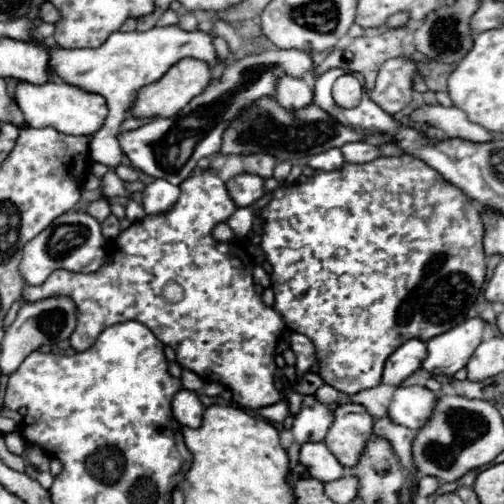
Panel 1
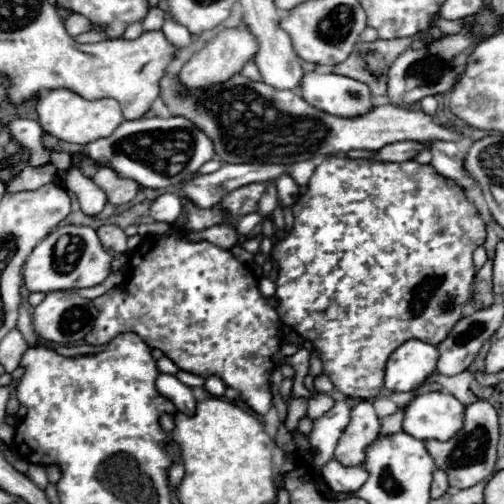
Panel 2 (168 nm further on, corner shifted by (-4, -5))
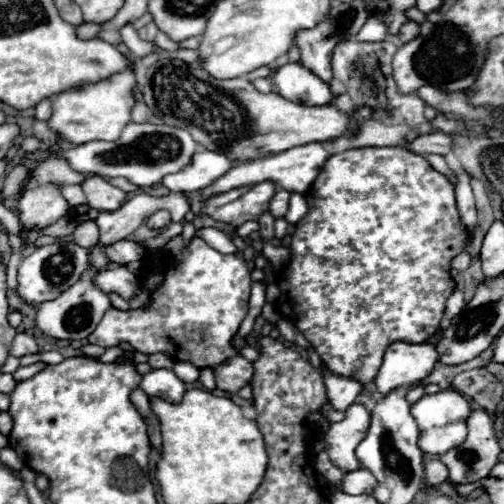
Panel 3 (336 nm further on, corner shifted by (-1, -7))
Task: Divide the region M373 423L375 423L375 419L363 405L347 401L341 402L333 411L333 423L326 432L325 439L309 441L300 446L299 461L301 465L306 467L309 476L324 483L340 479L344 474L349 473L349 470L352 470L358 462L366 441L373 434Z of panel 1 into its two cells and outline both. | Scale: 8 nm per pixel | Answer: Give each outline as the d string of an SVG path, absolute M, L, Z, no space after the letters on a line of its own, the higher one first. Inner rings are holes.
M347 401L341 402L333 411L333 423L326 432L325 439L323 439L324 444L334 453L336 460L341 465L352 470L358 462L360 454L362 454L366 441L373 434L373 423L375 423L375 419L363 405Z
M324 441L303 443L299 450L301 465L304 465L309 476L315 477L316 480L329 483L349 473L349 470L336 460Z

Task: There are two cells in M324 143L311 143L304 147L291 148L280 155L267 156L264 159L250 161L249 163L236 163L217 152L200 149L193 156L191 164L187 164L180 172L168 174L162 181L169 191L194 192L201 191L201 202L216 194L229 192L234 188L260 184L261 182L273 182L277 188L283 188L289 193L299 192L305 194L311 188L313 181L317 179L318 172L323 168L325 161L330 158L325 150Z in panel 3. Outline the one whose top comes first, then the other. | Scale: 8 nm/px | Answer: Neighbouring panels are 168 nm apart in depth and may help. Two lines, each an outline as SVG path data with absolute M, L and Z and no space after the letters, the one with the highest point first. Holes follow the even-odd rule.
M311 143L304 147L291 148L286 152L280 152L280 155L267 156L264 159L253 160L249 163L238 163L238 166L232 166L223 176L200 190L201 202L204 203L212 196L229 192L234 188L260 184L265 181L273 182L277 188L283 188L289 193L305 194L311 188L313 181L317 179L318 172L323 168L325 161L330 158L328 151L325 149L324 143Z
M200 149L196 155L193 156L191 164L187 164L185 168L181 169L180 172L174 172L168 174L162 181L162 185L166 186L169 191L182 191L182 192L194 192L194 190L202 190L205 186L212 184L214 180L223 176L225 172L230 170L232 166L238 166L238 163L227 158L217 152L206 151L206 149Z

